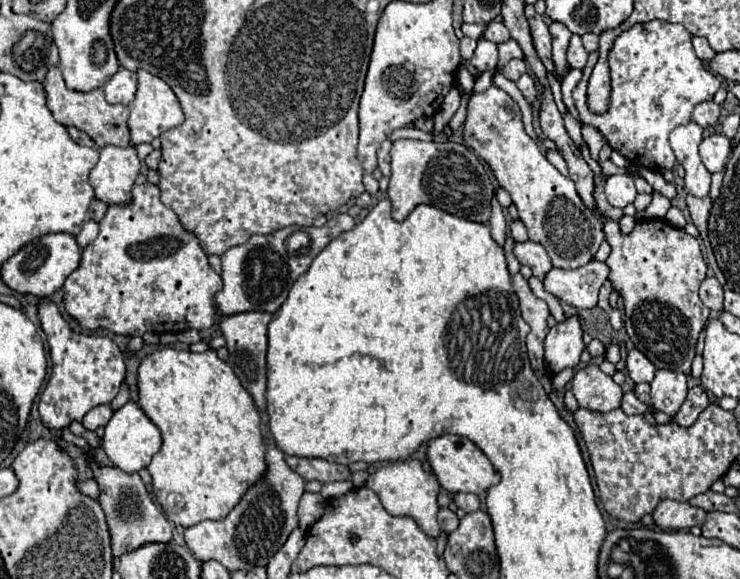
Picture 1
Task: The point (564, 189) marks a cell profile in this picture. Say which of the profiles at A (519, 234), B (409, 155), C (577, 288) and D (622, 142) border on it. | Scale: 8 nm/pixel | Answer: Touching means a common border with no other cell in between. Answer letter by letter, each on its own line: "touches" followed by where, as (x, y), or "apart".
A: touches (525, 226)
B: touches (474, 152)
C: touches (573, 268)
D: apart

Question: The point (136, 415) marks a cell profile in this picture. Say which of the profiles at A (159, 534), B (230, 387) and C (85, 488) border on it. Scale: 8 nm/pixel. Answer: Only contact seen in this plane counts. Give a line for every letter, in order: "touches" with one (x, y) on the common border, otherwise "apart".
A: touches (124, 471)
B: touches (156, 427)
C: apart

